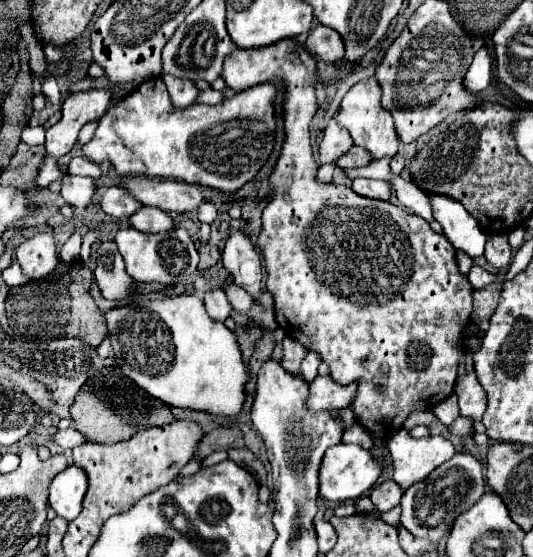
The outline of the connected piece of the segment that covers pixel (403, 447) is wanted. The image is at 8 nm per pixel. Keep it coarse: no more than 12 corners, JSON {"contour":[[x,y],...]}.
{"contour":[[441,436],[389,438],[393,480],[403,492],[455,454]]}

